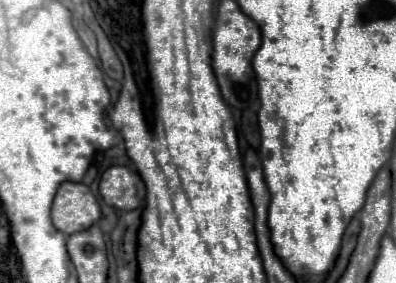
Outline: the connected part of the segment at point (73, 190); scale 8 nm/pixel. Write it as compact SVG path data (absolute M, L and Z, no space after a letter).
M63 181L59 185L51 207L51 221L61 233L71 235L83 231L99 217L99 203L87 185L73 181Z

